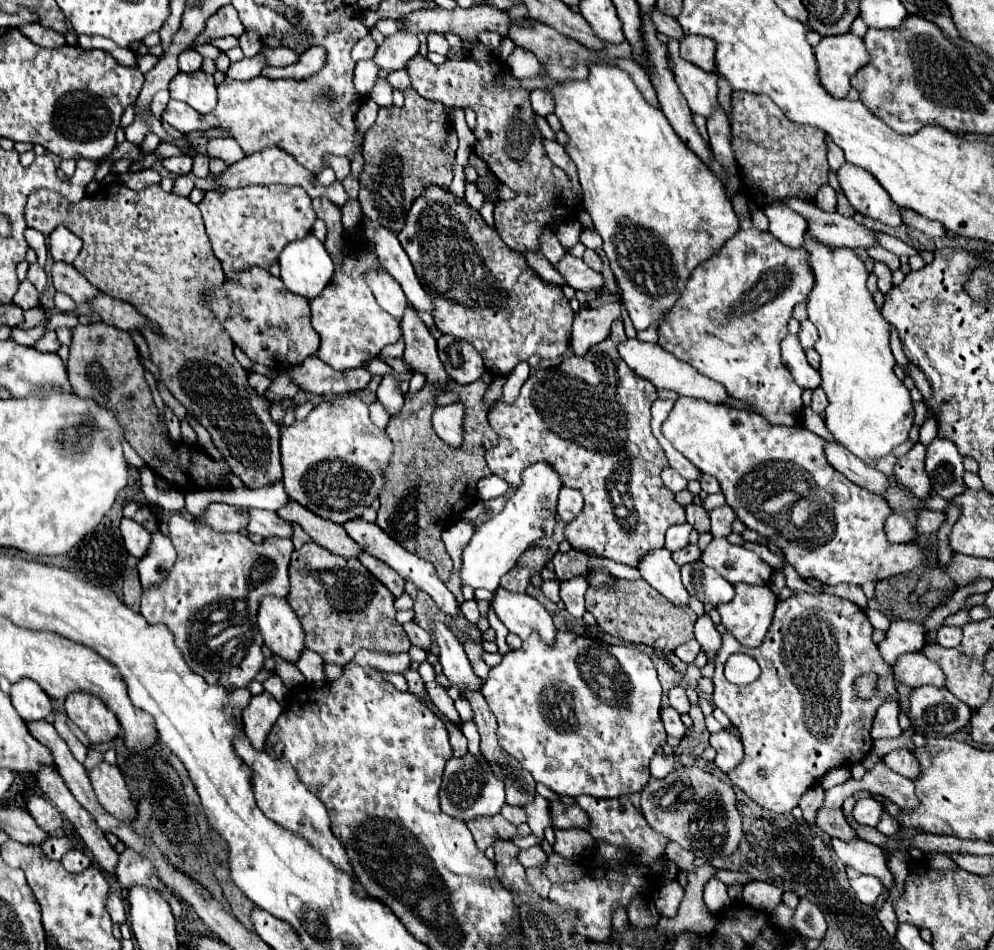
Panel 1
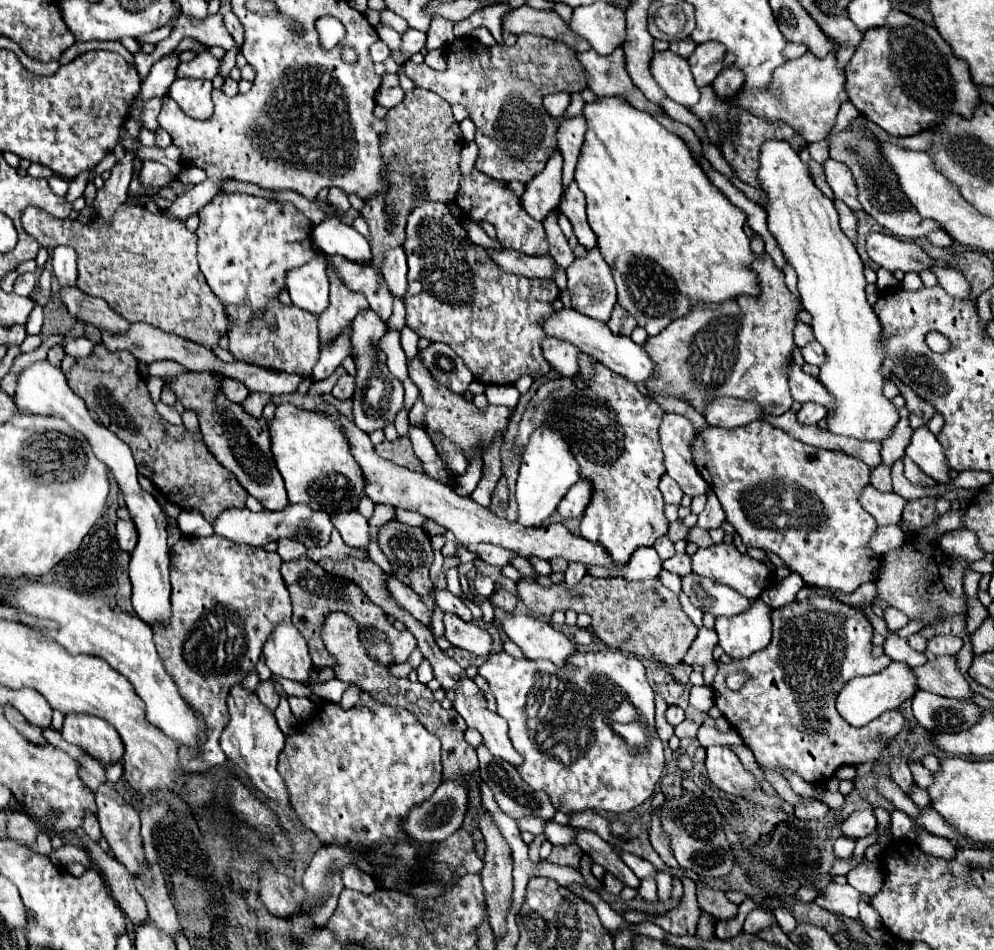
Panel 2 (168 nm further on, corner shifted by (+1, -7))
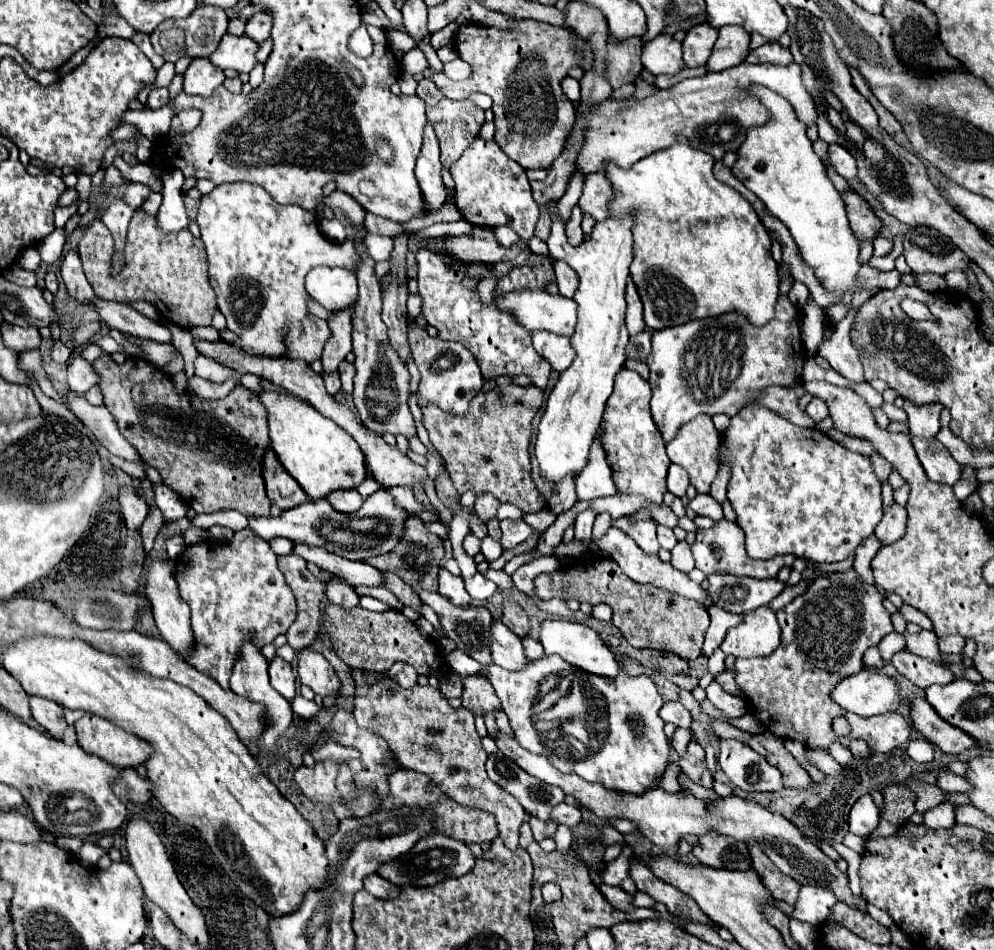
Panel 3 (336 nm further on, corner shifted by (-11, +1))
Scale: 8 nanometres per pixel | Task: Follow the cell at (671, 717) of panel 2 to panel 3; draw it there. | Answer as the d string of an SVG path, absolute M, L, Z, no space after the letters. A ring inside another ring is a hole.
M665 702L663 708L659 710L659 716L675 726L683 726L683 728L691 726L691 714L681 702Z

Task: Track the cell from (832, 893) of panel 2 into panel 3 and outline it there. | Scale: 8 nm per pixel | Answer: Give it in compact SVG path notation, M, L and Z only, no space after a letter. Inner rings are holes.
M801 886L799 902L795 904L793 918L799 918L809 924L823 924L827 918L827 912L837 902L837 896L831 888L825 886Z

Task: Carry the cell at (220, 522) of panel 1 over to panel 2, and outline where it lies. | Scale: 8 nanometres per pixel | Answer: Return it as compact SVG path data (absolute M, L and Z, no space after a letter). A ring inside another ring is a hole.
M289 504L285 510L279 512L251 512L247 508L241 510L225 510L213 524L215 534L229 538L237 544L249 544L249 546L265 546L269 542L277 542L279 538L295 538L297 542L303 542L305 548L313 546L327 546L331 536L331 520L321 510L311 510L303 504Z

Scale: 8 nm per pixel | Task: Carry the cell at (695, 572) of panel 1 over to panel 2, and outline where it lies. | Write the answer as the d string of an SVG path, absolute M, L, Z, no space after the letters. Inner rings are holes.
M687 574L681 578L683 582L683 592L691 598L691 602L707 612L713 614L715 618L729 618L733 614L741 614L751 606L749 598L743 598L739 592L731 590L729 586L723 586L719 582L713 582L709 578L697 576L697 574Z

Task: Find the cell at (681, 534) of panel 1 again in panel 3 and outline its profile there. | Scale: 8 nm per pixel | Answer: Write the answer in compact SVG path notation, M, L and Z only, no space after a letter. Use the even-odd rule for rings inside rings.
M657 526L657 538L659 538L661 548L665 548L665 550L673 550L675 544L677 544L677 538L675 538L673 530L667 528L667 526Z

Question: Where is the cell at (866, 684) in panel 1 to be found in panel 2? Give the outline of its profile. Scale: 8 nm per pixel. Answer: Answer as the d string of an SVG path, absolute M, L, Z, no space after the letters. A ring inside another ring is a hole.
M891 662L891 666L887 666L879 674L851 678L851 682L847 682L843 686L843 690L837 694L835 706L847 724L859 728L863 724L869 724L871 720L879 718L887 710L897 710L907 698L913 698L915 692L917 692L917 686L915 686L915 676L913 676L911 668L901 662Z

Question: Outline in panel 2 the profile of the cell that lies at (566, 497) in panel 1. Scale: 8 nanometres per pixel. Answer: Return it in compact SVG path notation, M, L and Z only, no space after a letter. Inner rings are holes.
M579 478L579 482L573 484L569 492L563 496L557 512L563 520L577 518L583 514L589 500L591 500L591 482L587 482L587 478Z

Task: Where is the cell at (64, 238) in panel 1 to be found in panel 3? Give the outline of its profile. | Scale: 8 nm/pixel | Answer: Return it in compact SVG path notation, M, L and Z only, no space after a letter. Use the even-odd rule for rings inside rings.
M71 250L71 252L65 254L63 264L61 264L61 276L63 276L63 282L65 282L65 286L67 286L71 296L75 296L83 304L93 302L95 294L91 290L91 284L85 278L81 258L79 258L77 250Z

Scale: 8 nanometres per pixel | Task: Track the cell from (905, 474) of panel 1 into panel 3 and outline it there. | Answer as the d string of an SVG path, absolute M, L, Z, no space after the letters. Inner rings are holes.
M913 438L913 446L929 480L953 486L961 478L961 466L939 440L925 442L921 438Z

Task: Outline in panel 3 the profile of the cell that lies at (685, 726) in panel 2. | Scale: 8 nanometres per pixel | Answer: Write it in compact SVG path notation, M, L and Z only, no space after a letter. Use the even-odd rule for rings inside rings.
M676 728L672 738L671 745L674 747L676 752L682 756L686 750L689 742L692 740L691 729Z

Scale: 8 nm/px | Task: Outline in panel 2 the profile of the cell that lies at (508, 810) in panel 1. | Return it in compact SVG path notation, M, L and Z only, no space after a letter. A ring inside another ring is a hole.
M525 816L525 818L521 818L519 822L517 822L517 826L519 826L519 830L523 832L531 832L533 836L537 836L537 834L543 834L543 830L545 830L545 820L543 818L535 818L535 816Z

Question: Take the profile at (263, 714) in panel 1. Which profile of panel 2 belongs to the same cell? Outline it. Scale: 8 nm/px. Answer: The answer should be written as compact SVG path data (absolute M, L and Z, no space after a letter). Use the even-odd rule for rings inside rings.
M265 680L265 682L261 682L261 684L257 686L255 694L259 696L259 700L261 700L267 708L271 708L271 710L277 708L277 704L279 704L279 694L275 692L273 680Z

